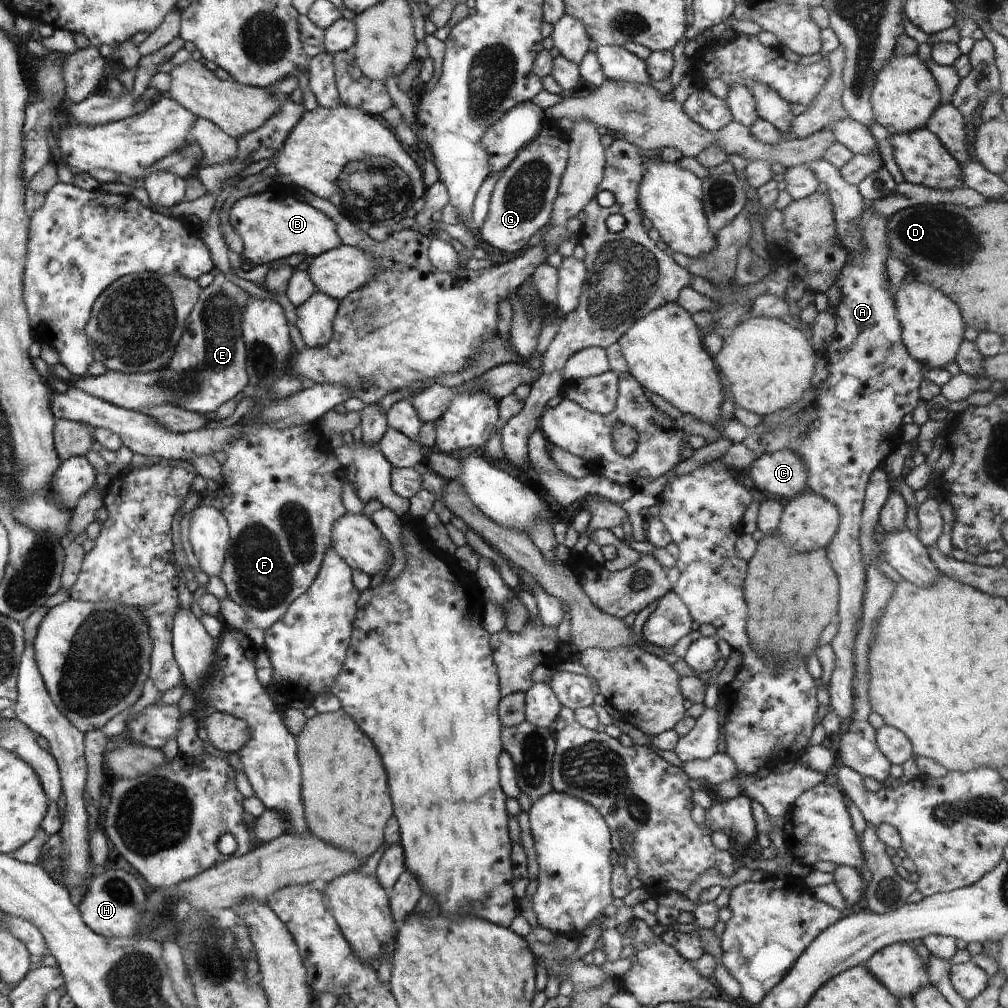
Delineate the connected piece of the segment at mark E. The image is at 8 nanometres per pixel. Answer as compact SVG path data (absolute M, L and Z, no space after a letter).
M222 272L201 290L200 299L189 316L185 334L164 370L148 374L120 374L107 371L96 377L82 377L69 383L72 388L100 398L109 404L133 411L147 412L153 405L170 403L182 409L208 414L234 399L248 384L246 346L242 340L242 310L250 302L248 294L235 286Z

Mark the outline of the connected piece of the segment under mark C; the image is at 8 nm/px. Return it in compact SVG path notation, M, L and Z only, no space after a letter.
M774 452L760 454L744 479L757 494L768 491L774 496L792 499L807 490L806 476L806 464L798 454Z

